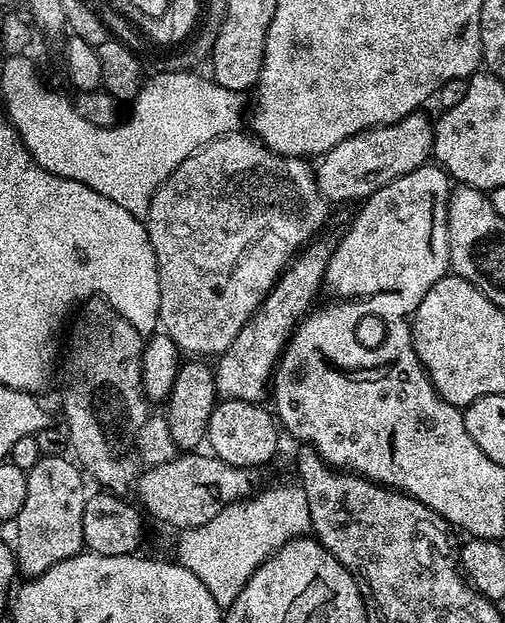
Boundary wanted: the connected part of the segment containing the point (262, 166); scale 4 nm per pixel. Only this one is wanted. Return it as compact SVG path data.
M234 132L225 134L221 138L215 139L214 142L208 142L202 150L196 150L190 158L183 160L171 176L155 192L155 196L149 205L149 216L147 219L147 229L149 239L155 248L155 260L159 268L159 312L161 313L160 325L164 333L169 335L169 339L177 345L178 351L187 353L189 356L220 356L239 336L239 328L247 324L247 320L259 308L261 301L271 292L271 288L277 283L277 278L285 267L313 241L315 235L325 226L325 221L329 218L330 203L317 191L317 175L312 165L308 166L305 158L284 158L281 154L275 154L272 150L260 142L256 137L248 133Z

